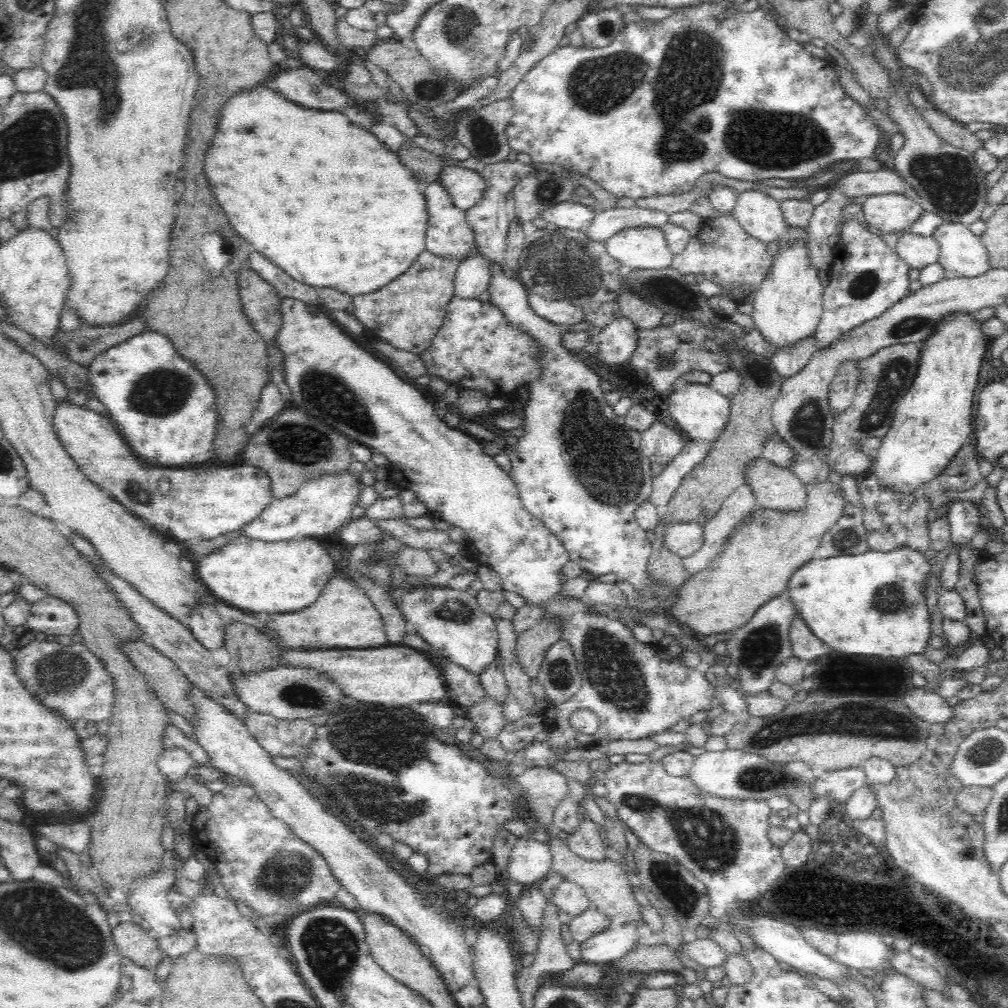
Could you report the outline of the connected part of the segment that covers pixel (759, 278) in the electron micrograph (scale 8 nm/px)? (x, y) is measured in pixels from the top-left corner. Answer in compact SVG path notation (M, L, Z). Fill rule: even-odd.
M722 213L702 220L697 233L694 236L690 234L686 248L678 256L673 257L671 265L683 275L704 274L704 278L716 283L722 289L722 294L725 294L730 301L739 304L746 301L746 298L750 300L750 296L759 290L770 272L774 256L768 253L766 246L767 243L750 236L734 218L733 213Z

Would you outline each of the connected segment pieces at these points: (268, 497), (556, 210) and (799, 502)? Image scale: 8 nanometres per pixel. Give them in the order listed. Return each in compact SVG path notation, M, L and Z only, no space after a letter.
M55 399L52 425L82 475L101 489L110 490L114 500L155 532L168 532L178 541L200 542L240 531L258 518L273 499L268 474L242 462L238 466L200 465L190 469L149 466L134 455L105 413L92 411L85 405Z
M564 201L544 210L541 217L547 220L549 225L580 231L580 228L590 224L596 215L596 210L589 205Z
M756 457L748 462L745 484L752 489L759 508L800 510L806 502L804 484L780 464Z

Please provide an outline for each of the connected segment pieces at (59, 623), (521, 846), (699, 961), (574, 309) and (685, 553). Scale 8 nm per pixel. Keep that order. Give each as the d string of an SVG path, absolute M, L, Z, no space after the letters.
M47 595L46 598L31 604L27 626L35 632L71 636L78 632L78 618L74 608L68 603Z
M516 838L508 856L504 880L524 886L539 884L551 864L552 854L546 843Z
M692 940L682 942L678 948L682 960L688 965L698 965L704 970L726 963L727 953L723 952L713 940Z
M532 292L528 294L528 302L536 315L562 328L583 320L582 309L574 303L546 299Z
M697 522L674 523L665 528L665 546L683 559L692 556L703 542L703 525Z

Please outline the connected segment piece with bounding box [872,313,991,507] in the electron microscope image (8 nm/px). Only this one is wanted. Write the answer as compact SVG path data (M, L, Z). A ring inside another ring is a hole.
M958 313L957 315L950 315L946 317L941 323L936 331L933 332L932 336L923 342L922 354L920 354L920 368L918 368L918 374L913 381L913 385L909 388L908 392L895 409L894 420L888 428L888 432L880 440L880 446L878 446L873 458L873 468L872 473L880 481L881 486L884 489L890 491L895 495L894 498L900 499L899 504L908 505L908 507L918 498L918 495L922 494L921 486L930 483L931 481L938 479L940 474L950 466L950 462L954 460L956 453L964 446L968 440L968 437L974 434L973 430L973 417L974 417L974 407L976 403L976 386L978 386L978 375L980 372L980 367L982 366L982 360L984 360L984 354L986 354L986 349L989 348L991 340L988 340L981 330L981 324L974 319L974 315L970 313Z

